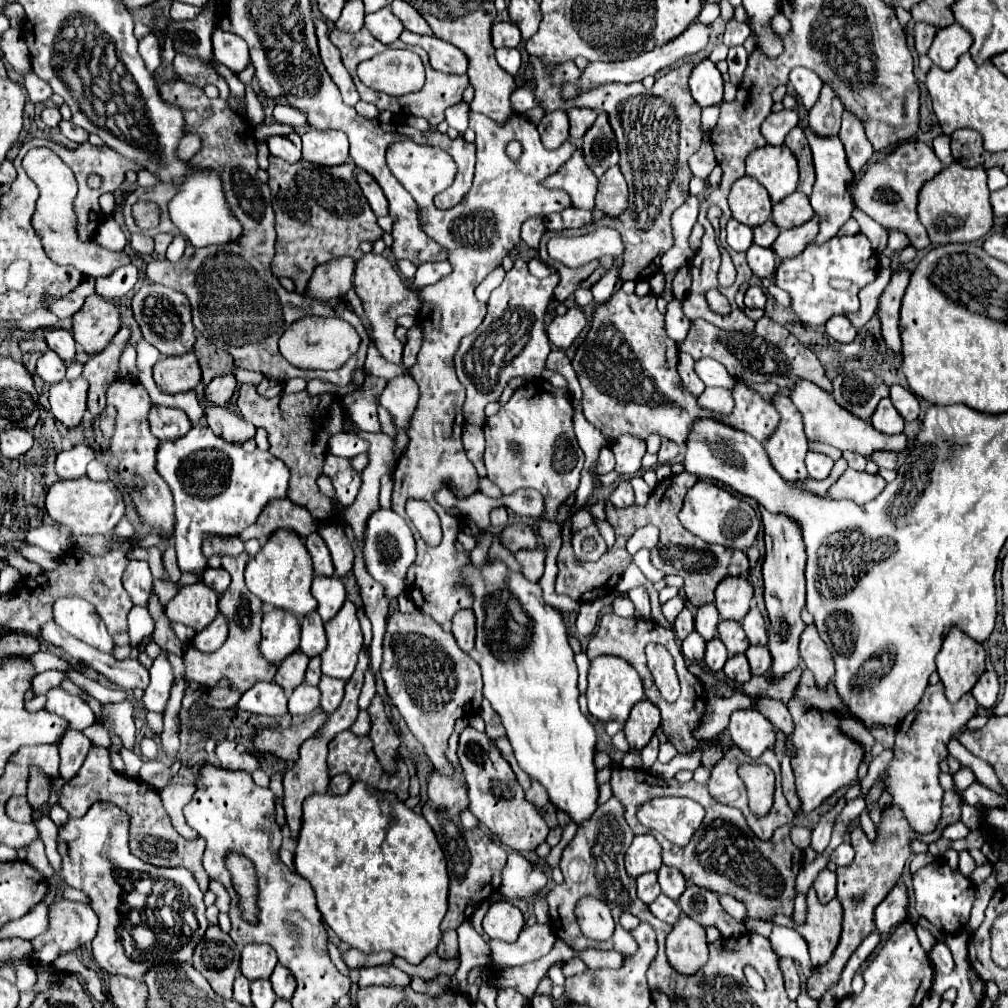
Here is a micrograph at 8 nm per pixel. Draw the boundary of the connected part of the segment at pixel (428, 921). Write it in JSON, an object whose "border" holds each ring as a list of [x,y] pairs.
{"border":[[[354,782],[346,796],[328,792],[308,796],[304,800],[294,866],[300,876],[310,880],[326,926],[332,928],[342,942],[362,952],[390,950],[412,964],[418,964],[422,958],[436,952],[442,938],[440,922],[448,906],[446,858],[424,816],[412,812],[392,792],[378,792],[376,788],[370,788],[370,784]]]}

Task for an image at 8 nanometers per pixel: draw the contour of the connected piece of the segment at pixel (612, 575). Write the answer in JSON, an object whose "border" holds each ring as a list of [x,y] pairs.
{"border":[[[682,472],[678,476],[668,476],[664,480],[660,480],[656,484],[656,490],[652,492],[650,500],[644,506],[630,506],[630,508],[614,508],[610,502],[606,504],[606,516],[610,520],[610,524],[616,530],[616,544],[610,552],[606,552],[596,564],[604,566],[606,570],[606,580],[604,580],[604,588],[612,590],[618,582],[618,578],[622,576],[622,572],[628,568],[630,564],[630,554],[626,550],[626,540],[634,534],[634,530],[638,530],[640,526],[646,524],[654,524],[660,530],[660,544],[662,548],[658,550],[660,561],[657,561],[657,568],[666,574],[678,574],[684,578],[684,596],[692,606],[702,606],[706,602],[714,600],[714,590],[718,586],[718,582],[726,576],[740,576],[748,572],[748,558],[742,550],[734,550],[734,548],[724,548],[720,544],[708,544],[704,540],[700,540],[698,536],[690,534],[680,522],[678,522],[678,510],[682,506],[684,494],[688,488],[692,488],[698,482],[698,476]]]}

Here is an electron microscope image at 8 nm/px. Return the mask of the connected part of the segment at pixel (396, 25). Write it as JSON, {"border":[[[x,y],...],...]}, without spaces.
{"border":[[[388,6],[382,8],[382,10],[378,10],[378,12],[366,14],[364,26],[368,28],[368,32],[370,32],[374,38],[378,38],[378,40],[384,42],[384,44],[394,42],[394,40],[400,36],[400,32],[404,30],[402,22],[392,14],[392,10],[390,10]]]}

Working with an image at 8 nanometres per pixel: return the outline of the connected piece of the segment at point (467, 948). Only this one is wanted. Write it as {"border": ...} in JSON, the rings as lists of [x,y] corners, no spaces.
{"border":[[[464,920],[456,932],[458,932],[458,942],[460,942],[460,968],[458,968],[456,976],[452,978],[452,990],[464,992],[466,974],[474,966],[490,964],[492,952],[490,952],[490,946],[480,938],[480,934],[472,928],[472,924],[468,920]]]}

